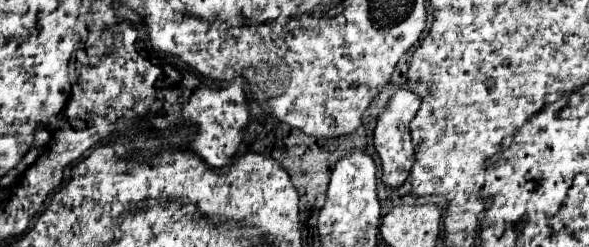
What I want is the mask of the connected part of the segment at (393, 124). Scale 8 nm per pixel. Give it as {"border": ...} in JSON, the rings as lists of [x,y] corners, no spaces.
{"border":[[[401,83],[399,89],[387,101],[383,113],[377,117],[375,151],[379,153],[379,157],[383,161],[381,163],[381,171],[383,171],[381,179],[389,187],[399,187],[407,179],[407,175],[409,175],[409,171],[411,171],[411,167],[415,163],[415,149],[413,149],[413,143],[411,143],[411,135],[409,135],[409,121],[417,113],[419,103],[421,103],[421,97],[411,91],[409,83]]]}

